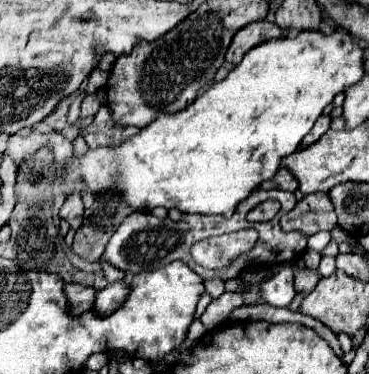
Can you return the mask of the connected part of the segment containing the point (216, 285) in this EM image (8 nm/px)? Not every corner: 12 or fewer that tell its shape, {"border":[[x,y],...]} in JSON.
{"border":[[205,279],[205,291],[215,299],[225,292],[219,279]]}

